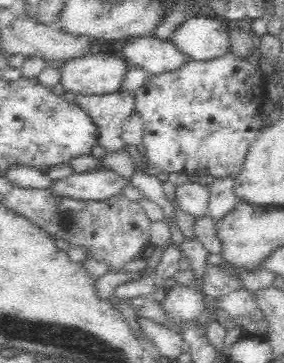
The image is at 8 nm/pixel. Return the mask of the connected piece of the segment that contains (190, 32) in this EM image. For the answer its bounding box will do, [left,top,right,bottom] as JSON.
[170,16,229,60]

